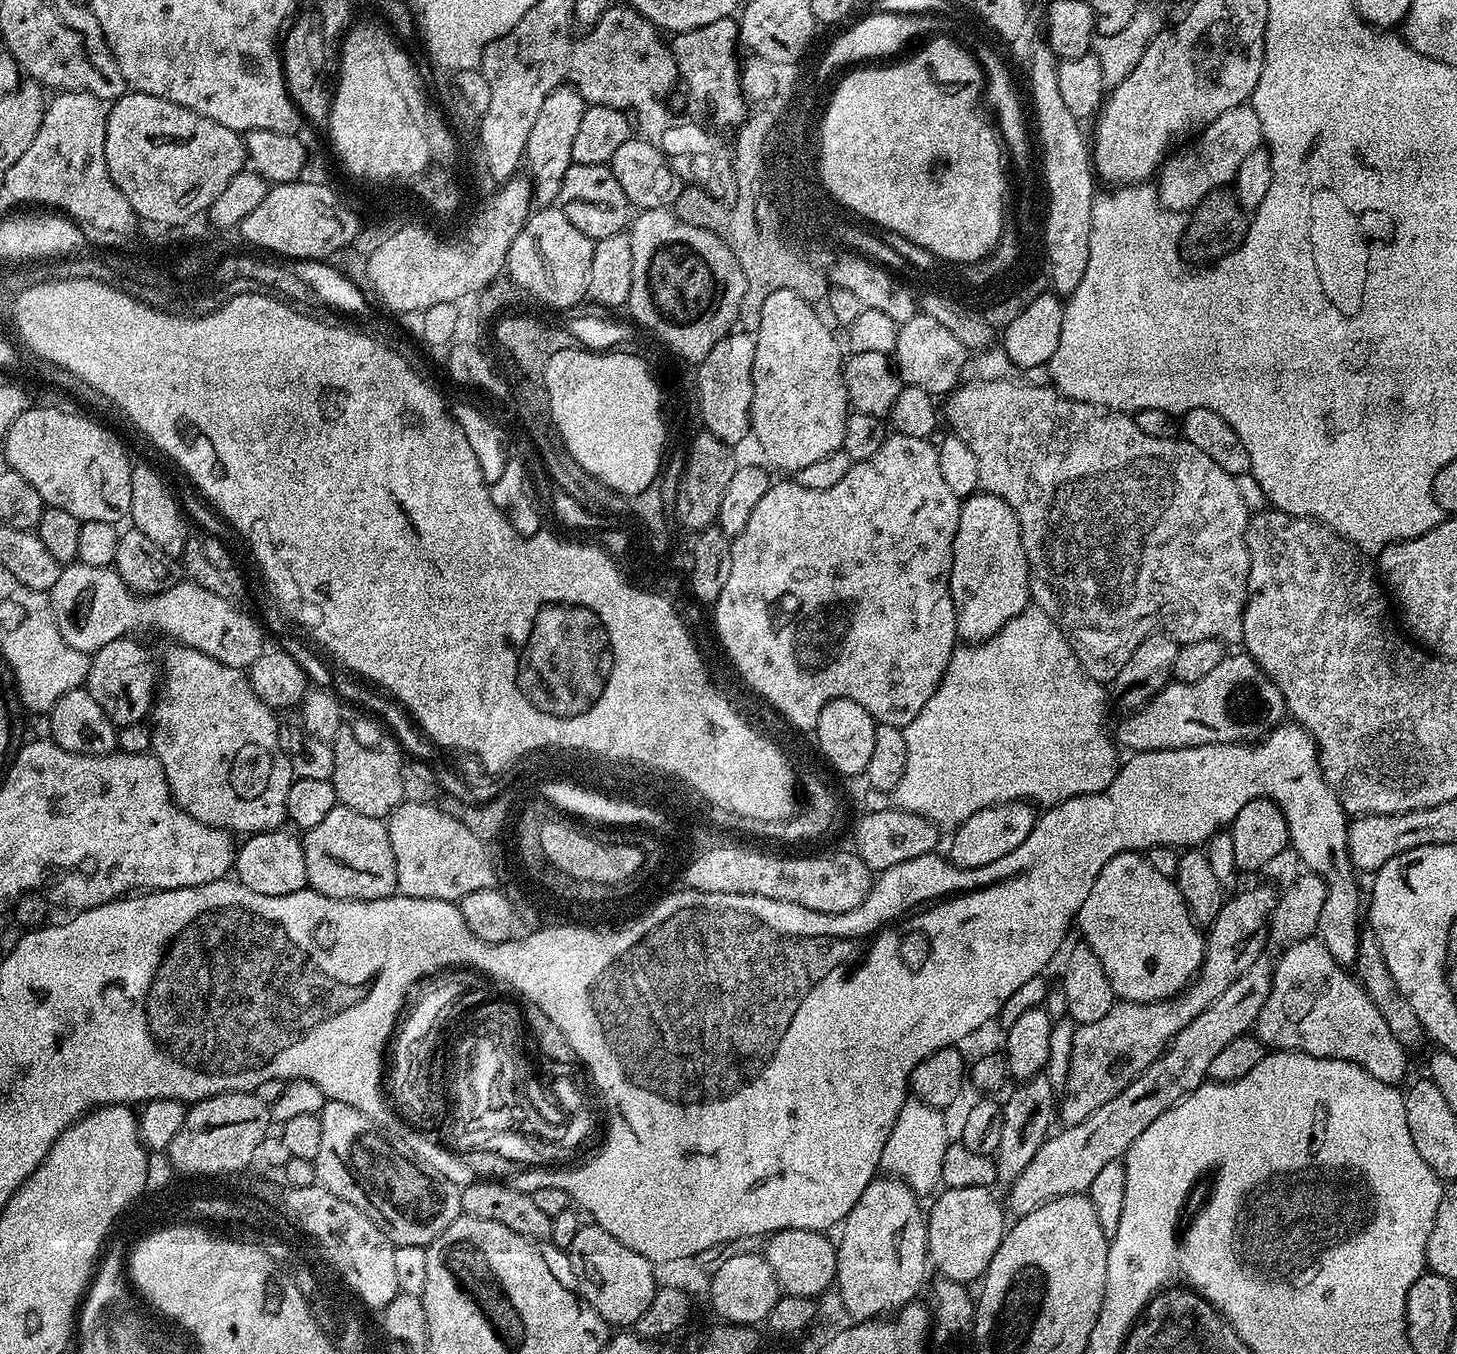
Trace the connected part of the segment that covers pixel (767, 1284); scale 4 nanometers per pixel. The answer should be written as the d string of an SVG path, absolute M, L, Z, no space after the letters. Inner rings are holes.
M740 1252L737 1256L728 1254L721 1259L706 1296L708 1300L712 1299L712 1308L720 1315L721 1321L756 1326L759 1320L760 1323L767 1321L770 1310L774 1310L781 1295L774 1270L770 1270L770 1262L763 1255Z

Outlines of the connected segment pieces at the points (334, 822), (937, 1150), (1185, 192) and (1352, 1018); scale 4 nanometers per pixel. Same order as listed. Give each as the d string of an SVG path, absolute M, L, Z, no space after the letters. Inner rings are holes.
M338 806L318 822L318 826L303 833L302 843L306 854L306 874L313 892L321 892L335 900L381 900L396 892L394 850L390 850L390 834L384 820L358 814L358 810Z
M909 1098L905 1100L902 1110L898 1110L894 1130L890 1138L886 1138L886 1146L882 1146L880 1168L903 1180L920 1198L928 1195L931 1197L941 1187L942 1157L945 1156L946 1146L950 1142L944 1116L941 1109L928 1105L926 1101Z
M1251 103L1239 104L1234 106L1234 110L1226 110L1222 118L1214 118L1214 122L1210 122L1210 126L1206 126L1183 149L1185 152L1181 156L1172 154L1165 159L1158 172L1158 199L1161 205L1174 214L1195 209L1202 198L1206 198L1206 194L1235 181L1238 166L1242 166L1244 159L1261 147L1263 139L1262 122L1258 122L1258 114L1254 114Z
M1309 938L1307 940L1294 940L1291 944L1283 949L1284 952L1280 957L1275 957L1274 967L1272 970L1272 989L1270 990L1266 1002L1262 1006L1262 1010L1258 1014L1254 1025L1254 1035L1257 1040L1261 1040L1265 1046L1272 1050L1283 1050L1286 1052L1305 1052L1311 1056L1320 1056L1323 1060L1348 1060L1352 1064L1362 1066L1362 1070L1366 1070L1370 1074L1374 1074L1374 1078L1378 1078L1378 1082L1386 1082L1393 1086L1399 1085L1400 1079L1404 1076L1404 1071L1408 1068L1409 1053L1398 1042L1398 1038L1394 1038L1394 1034L1390 1034L1390 1026L1386 1026L1386 1022L1382 1018L1382 1014L1378 1014L1378 1006L1374 1006L1374 1002L1370 1000L1363 988L1360 987L1359 980L1345 965L1340 964L1332 957L1330 950L1326 950L1326 946L1319 938Z

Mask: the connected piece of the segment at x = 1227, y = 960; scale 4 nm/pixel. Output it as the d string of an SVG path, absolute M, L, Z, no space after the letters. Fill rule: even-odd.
M1248 888L1245 892L1237 891L1236 897L1225 899L1222 910L1218 910L1218 918L1210 925L1206 932L1204 945L1204 961L1200 963L1198 975L1189 983L1188 987L1168 1000L1155 1000L1152 1004L1130 1004L1116 1002L1108 1014L1103 1015L1098 1022L1089 1025L1079 1025L1074 1034L1073 1049L1070 1053L1069 1078L1062 1091L1062 1099L1058 1104L1058 1116L1064 1119L1065 1125L1080 1124L1098 1106L1110 1102L1130 1082L1134 1082L1149 1066L1162 1055L1165 1048L1179 1032L1187 1026L1202 1010L1206 1010L1236 981L1240 975L1254 963L1265 951L1264 943L1270 940L1270 921L1272 910L1276 907L1277 893L1268 888Z

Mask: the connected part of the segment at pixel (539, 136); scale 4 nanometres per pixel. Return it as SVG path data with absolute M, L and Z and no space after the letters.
M561 86L551 92L538 109L538 118L534 118L534 127L530 129L526 142L526 166L532 170L530 183L535 203L540 206L552 206L560 199L562 178L573 164L571 150L578 126L581 125L586 105L579 92L568 86Z

